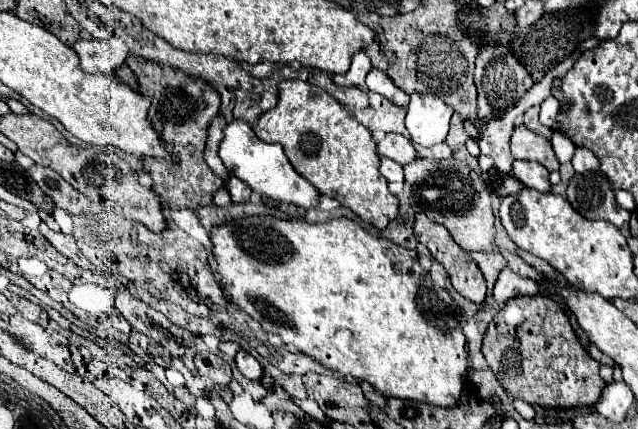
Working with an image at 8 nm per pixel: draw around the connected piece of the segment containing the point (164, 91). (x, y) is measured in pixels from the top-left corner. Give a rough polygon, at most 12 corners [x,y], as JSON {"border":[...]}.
{"border":[[138,56],[148,120],[176,162],[142,158],[172,206],[210,206],[224,182],[204,162],[208,124],[184,72]]}

